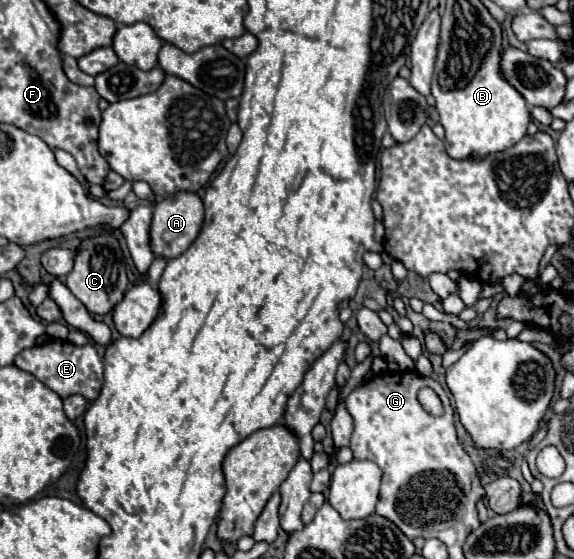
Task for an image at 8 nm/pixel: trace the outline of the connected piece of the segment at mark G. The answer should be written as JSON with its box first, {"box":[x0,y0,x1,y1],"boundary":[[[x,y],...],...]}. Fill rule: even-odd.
{"box":[347,369,483,539],"boundary":[[[413,369],[413,371],[397,371],[397,373],[395,373],[395,371],[383,371],[383,373],[375,375],[373,379],[369,379],[367,383],[359,385],[357,389],[353,389],[353,391],[349,393],[349,397],[347,397],[347,409],[349,409],[351,417],[355,419],[355,431],[353,431],[353,437],[351,437],[353,457],[355,457],[355,459],[369,459],[369,461],[375,461],[375,463],[381,467],[381,471],[383,471],[381,497],[379,497],[379,503],[377,503],[377,513],[379,513],[381,517],[387,517],[389,521],[393,521],[409,539],[415,539],[415,537],[423,537],[423,539],[437,537],[439,531],[445,531],[445,529],[449,529],[449,527],[453,529],[457,523],[461,523],[463,519],[467,519],[467,513],[471,513],[471,511],[473,511],[473,519],[471,519],[473,525],[471,525],[469,529],[473,529],[473,527],[479,525],[479,519],[477,519],[477,501],[479,501],[481,495],[483,495],[483,487],[481,487],[481,483],[479,483],[479,473],[477,473],[477,469],[475,469],[471,457],[463,451],[463,447],[461,447],[459,441],[457,441],[457,433],[455,425],[453,425],[453,413],[455,413],[455,411],[453,411],[453,407],[451,407],[451,401],[449,401],[449,397],[447,397],[447,393],[443,391],[443,387],[441,387],[433,377],[423,377],[423,375],[419,375],[415,369]],[[421,387],[431,387],[431,389],[437,391],[437,395],[441,397],[441,401],[443,401],[443,405],[445,405],[445,415],[443,415],[443,417],[433,417],[433,415],[425,413],[425,409],[421,409],[421,403],[417,401],[417,391],[419,391]]]}

